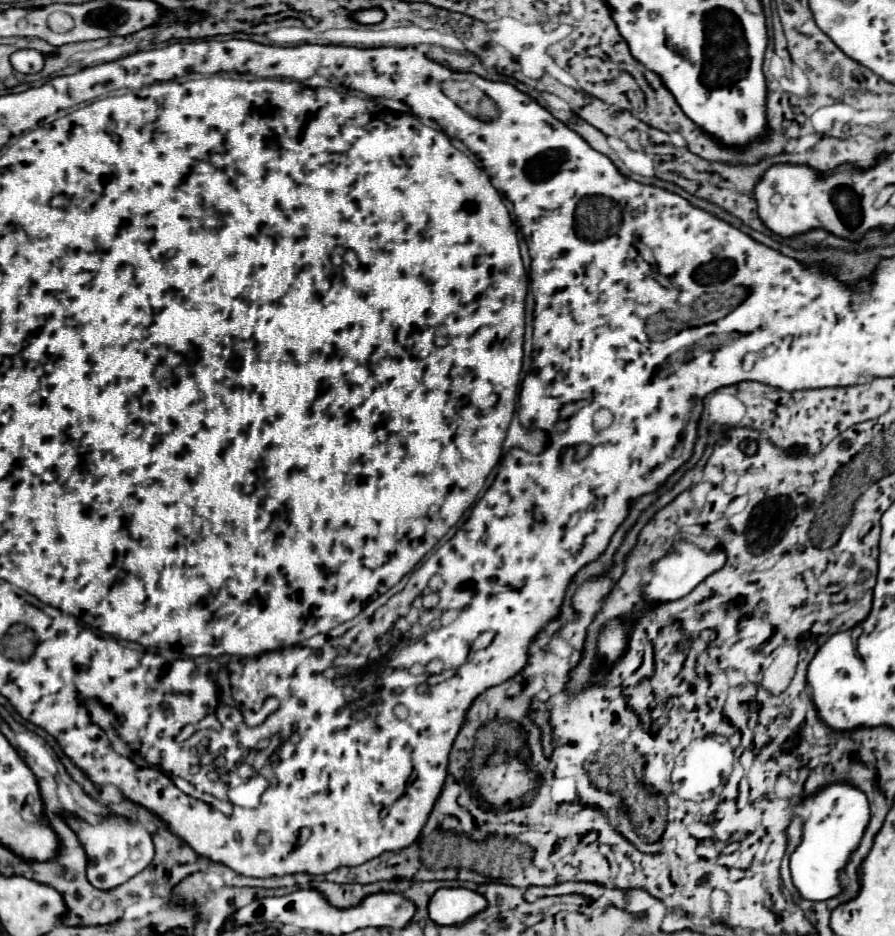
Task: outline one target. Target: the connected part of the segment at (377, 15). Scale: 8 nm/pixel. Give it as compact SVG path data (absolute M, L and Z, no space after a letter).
M372 8L372 10L362 10L362 12L356 12L354 18L360 22L360 24L376 24L384 18L384 12L380 8Z

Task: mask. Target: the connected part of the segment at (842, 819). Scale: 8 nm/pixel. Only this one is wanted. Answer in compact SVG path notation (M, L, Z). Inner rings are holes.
M830 784L822 788L812 798L802 802L810 810L810 818L804 824L804 840L790 856L790 870L794 886L800 890L802 898L808 900L828 900L840 894L838 874L846 866L848 856L856 850L862 832L870 820L870 808L866 794L852 784Z

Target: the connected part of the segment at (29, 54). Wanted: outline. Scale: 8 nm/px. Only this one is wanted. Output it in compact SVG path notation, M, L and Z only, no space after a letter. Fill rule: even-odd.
M18 50L14 66L22 74L36 74L44 66L44 56L38 50Z

